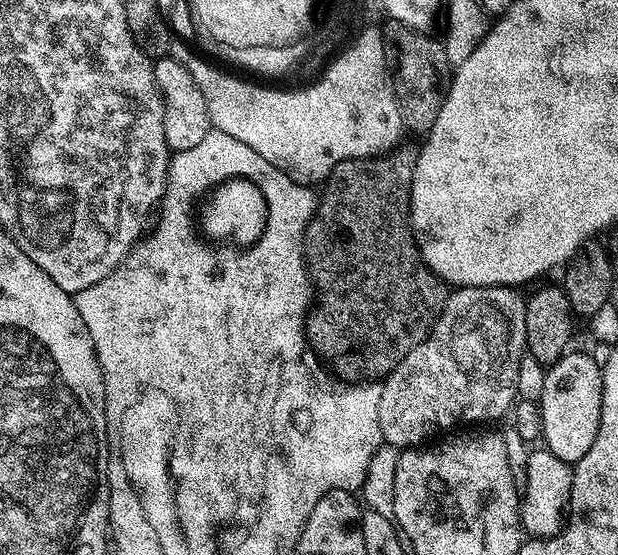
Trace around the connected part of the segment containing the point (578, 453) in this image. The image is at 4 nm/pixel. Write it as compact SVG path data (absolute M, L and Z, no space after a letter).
M567 351L555 365L545 370L544 391L540 400L542 414L541 440L545 448L556 454L567 463L584 459L588 447L596 440L596 431L600 427L600 407L602 406L602 367L597 366L590 358L589 352L574 353Z

